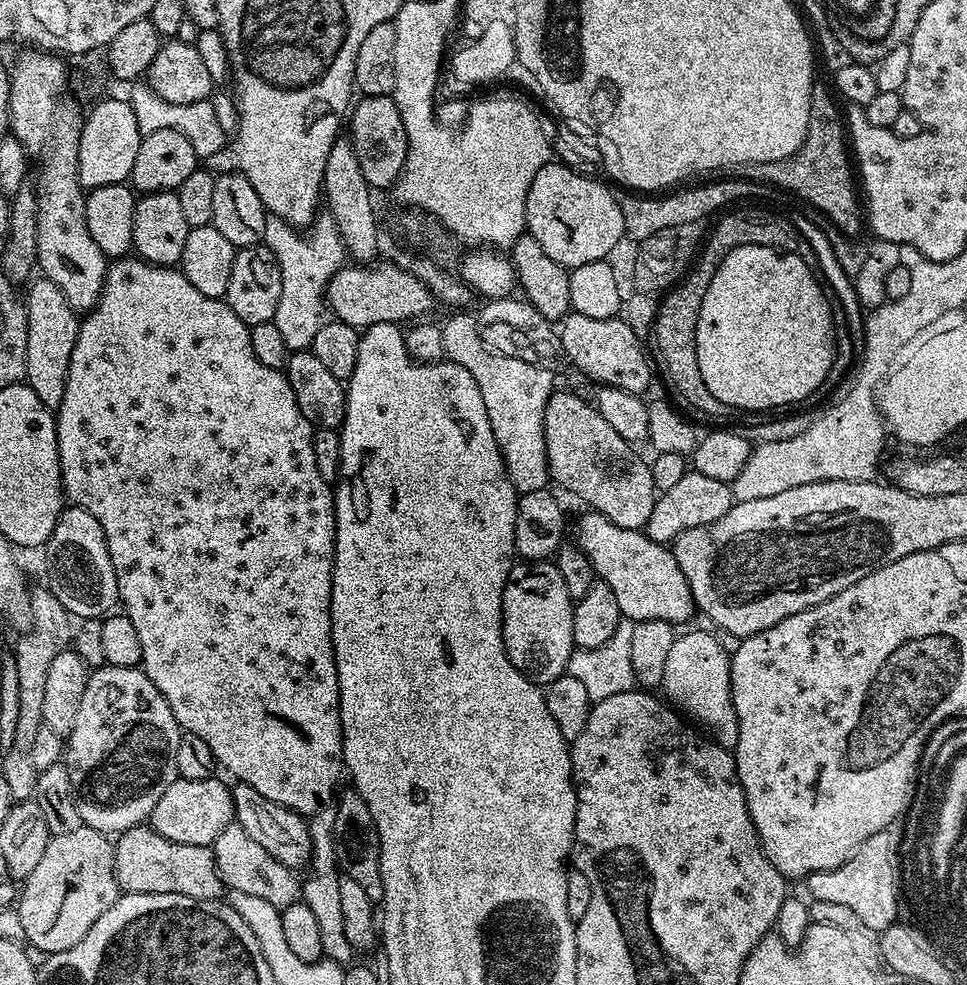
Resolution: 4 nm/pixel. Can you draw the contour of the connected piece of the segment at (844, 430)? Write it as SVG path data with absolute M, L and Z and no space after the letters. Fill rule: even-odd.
M853 383L850 392L845 400L817 415L802 434L782 442L757 443L734 481L735 499L770 498L770 494L782 494L782 490L794 490L794 486L810 482L873 479L884 452L884 432L886 436L878 407L878 388L862 388Z

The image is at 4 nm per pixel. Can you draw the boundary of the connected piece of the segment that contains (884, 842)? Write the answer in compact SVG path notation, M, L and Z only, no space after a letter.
M899 823L878 830L862 842L852 857L834 870L818 870L806 877L809 897L822 902L839 902L852 910L870 930L881 933L897 923L896 902L901 899L901 850L902 828Z

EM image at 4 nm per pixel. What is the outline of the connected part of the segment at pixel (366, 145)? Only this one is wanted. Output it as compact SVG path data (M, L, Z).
M364 96L355 101L350 112L350 124L356 131L354 143L360 155L360 165L373 190L391 189L408 162L408 134L395 99L389 96Z

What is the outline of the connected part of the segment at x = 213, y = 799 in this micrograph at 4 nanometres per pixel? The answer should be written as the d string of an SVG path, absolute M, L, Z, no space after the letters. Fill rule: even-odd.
M177 778L170 786L166 786L166 794L158 798L150 817L150 827L162 838L170 838L170 842L186 842L190 846L211 846L216 843L218 834L226 830L226 826L233 823L235 814L232 801L232 789L224 785L220 778L210 780L182 780Z

